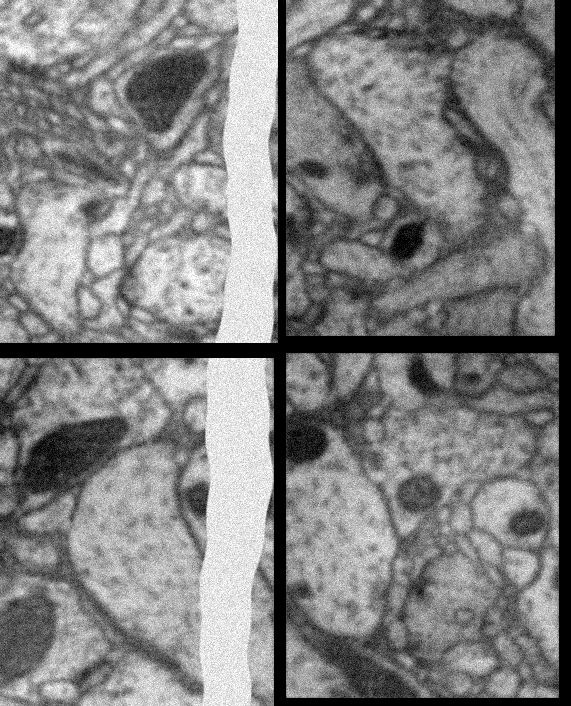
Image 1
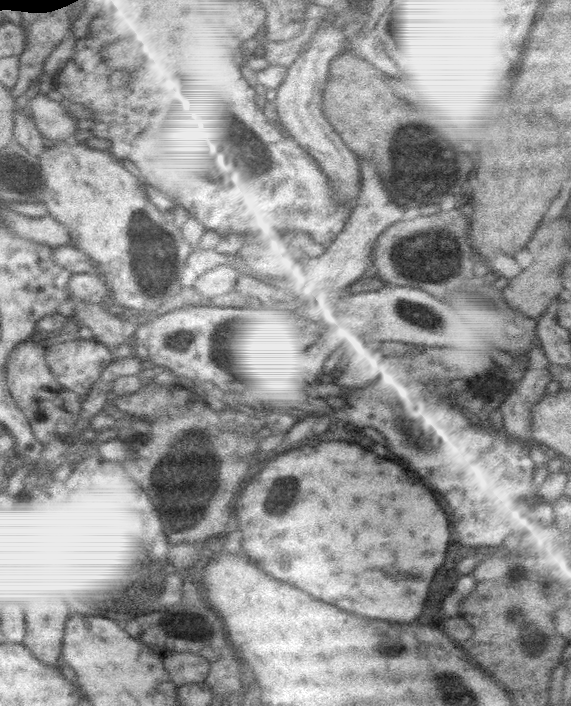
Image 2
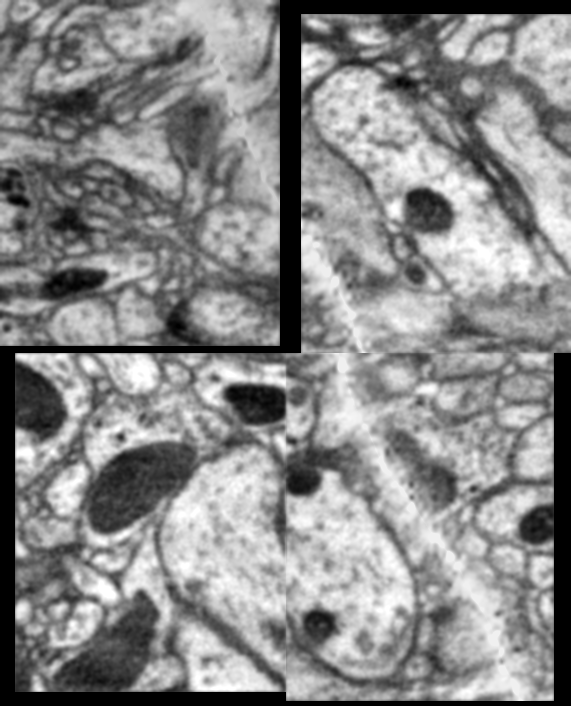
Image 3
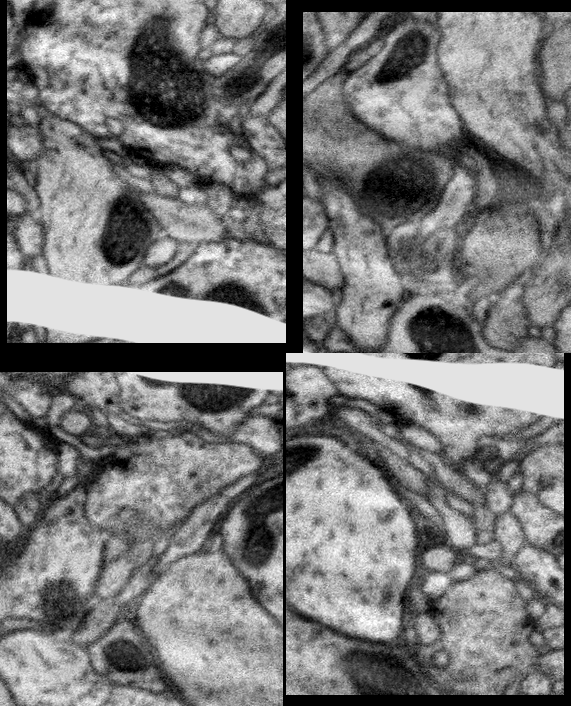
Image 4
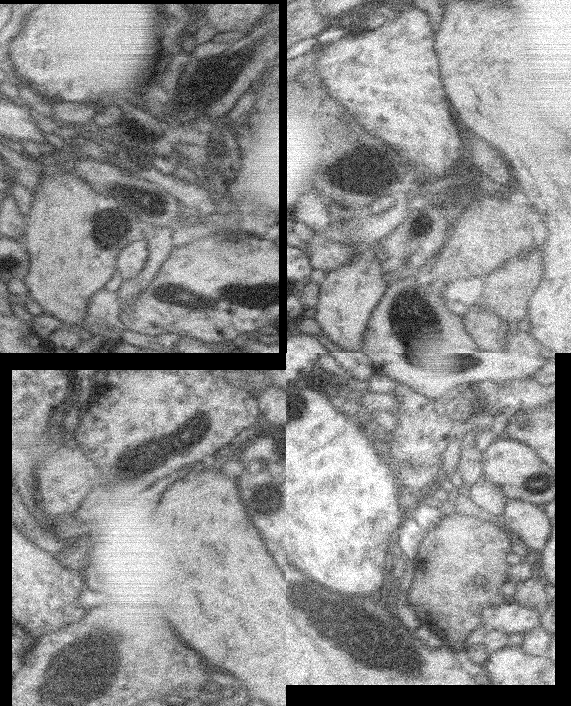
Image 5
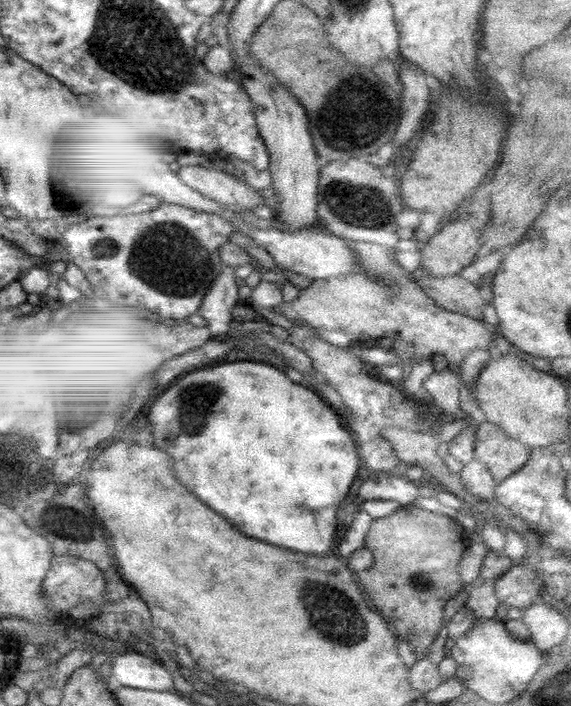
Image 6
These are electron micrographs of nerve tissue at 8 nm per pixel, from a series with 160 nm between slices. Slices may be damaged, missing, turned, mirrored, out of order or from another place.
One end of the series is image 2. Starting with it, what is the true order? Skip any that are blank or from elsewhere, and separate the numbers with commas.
2, 6, 4, 5, 1, 3

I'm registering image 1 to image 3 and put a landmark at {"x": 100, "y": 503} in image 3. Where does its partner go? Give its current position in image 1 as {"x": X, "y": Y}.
{"x": 18, "y": 478}

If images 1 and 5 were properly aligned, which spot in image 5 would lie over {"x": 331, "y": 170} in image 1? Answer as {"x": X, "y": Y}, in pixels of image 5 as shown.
{"x": 329, "y": 175}

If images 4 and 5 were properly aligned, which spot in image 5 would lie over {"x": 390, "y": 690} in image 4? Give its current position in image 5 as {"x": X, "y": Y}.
{"x": 359, "y": 627}

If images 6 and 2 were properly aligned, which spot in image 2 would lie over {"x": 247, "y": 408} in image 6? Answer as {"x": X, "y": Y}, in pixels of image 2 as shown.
{"x": 343, "y": 492}

